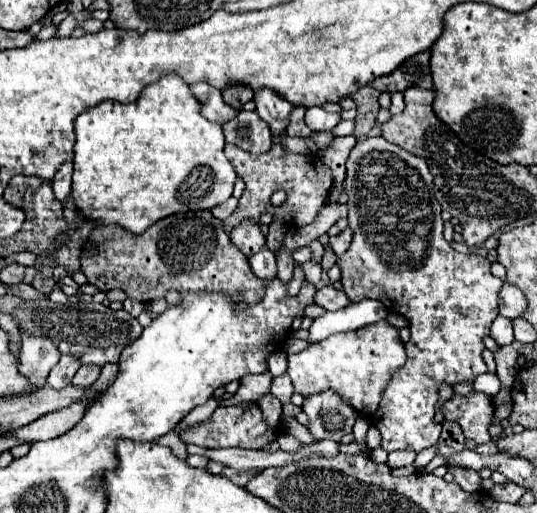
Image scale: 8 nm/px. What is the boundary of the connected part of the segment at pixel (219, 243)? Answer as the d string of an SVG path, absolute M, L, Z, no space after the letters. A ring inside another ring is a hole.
M189 211L165 217L151 225L143 235L133 235L125 231L119 225L97 225L91 231L91 241L97 243L95 255L81 255L81 271L87 277L87 283L95 285L99 291L105 291L107 287L119 287L127 293L127 297L151 303L155 299L165 299L167 291L177 293L199 293L201 291L221 291L231 297L231 301L255 305L261 301L261 295L265 295L265 281L257 279L247 263L247 257L241 257L239 251L233 247L229 235L223 231L223 223L219 219L213 219L211 211Z

